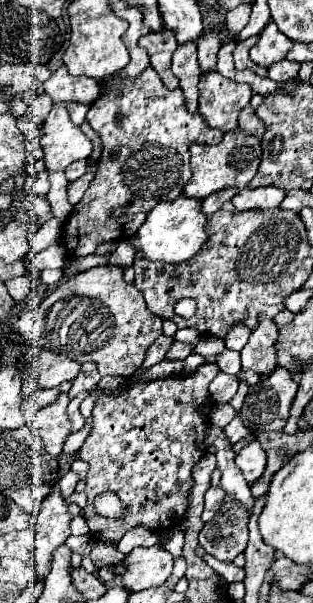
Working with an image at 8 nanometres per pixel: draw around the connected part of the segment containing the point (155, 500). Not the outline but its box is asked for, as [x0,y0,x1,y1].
[78,363,220,543]

